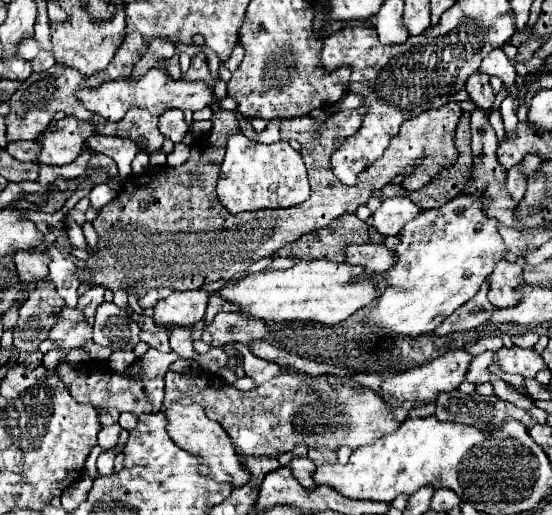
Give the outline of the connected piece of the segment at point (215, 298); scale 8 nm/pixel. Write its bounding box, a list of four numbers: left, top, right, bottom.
[205,294,227,324]

